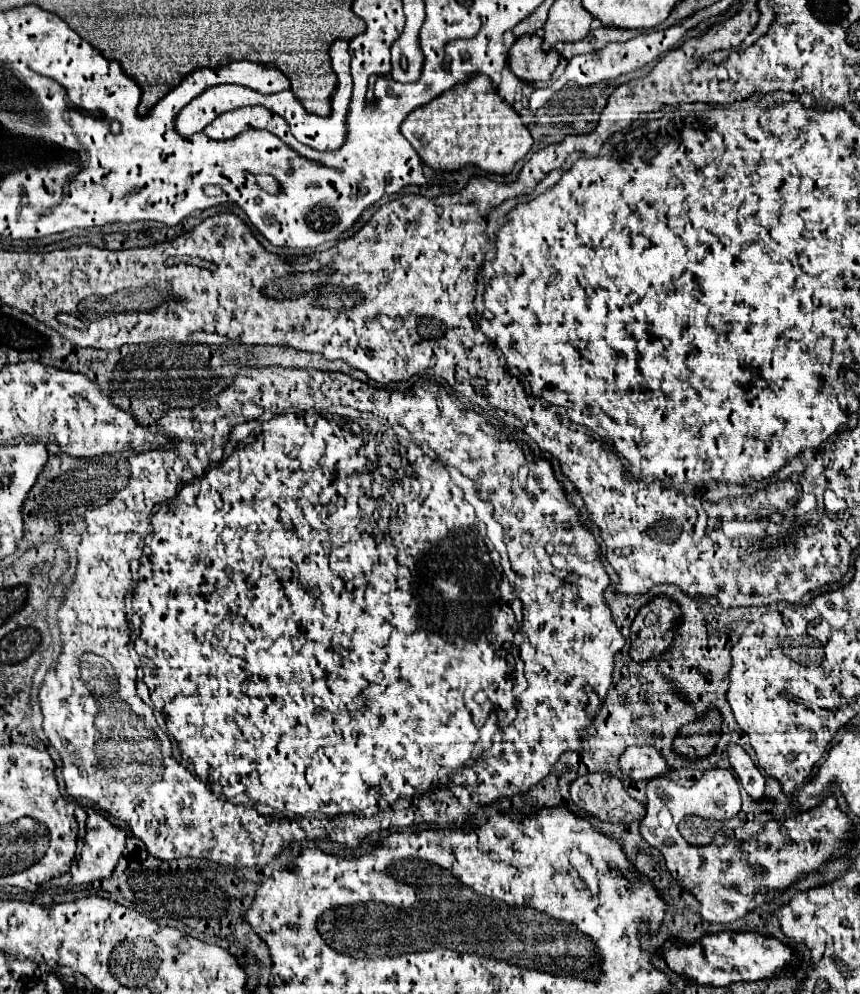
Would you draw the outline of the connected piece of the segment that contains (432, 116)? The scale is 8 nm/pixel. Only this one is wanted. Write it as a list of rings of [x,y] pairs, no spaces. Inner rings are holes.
[[[474,75],[466,87],[448,91],[426,107],[414,109],[402,123],[402,135],[412,143],[428,167],[450,173],[474,165],[488,173],[508,175],[532,147],[528,127],[514,107],[498,97],[486,75]]]

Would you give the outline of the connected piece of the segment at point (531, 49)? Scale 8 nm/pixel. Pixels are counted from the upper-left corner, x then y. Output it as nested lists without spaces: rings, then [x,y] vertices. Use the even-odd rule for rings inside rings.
[[[524,35],[512,45],[508,67],[524,83],[548,81],[558,65],[558,59],[560,55],[556,51],[544,53],[542,39],[538,35]]]

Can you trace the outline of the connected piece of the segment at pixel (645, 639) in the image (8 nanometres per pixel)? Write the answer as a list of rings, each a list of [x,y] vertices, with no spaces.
[[[656,595],[636,615],[630,627],[630,657],[646,661],[668,651],[674,639],[674,617],[678,603],[666,595]]]

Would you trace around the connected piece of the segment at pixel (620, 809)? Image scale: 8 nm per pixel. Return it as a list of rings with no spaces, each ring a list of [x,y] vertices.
[[[588,773],[578,777],[572,785],[570,785],[570,795],[576,807],[588,811],[590,815],[598,817],[600,821],[610,821],[610,823],[632,823],[632,821],[642,821],[646,815],[646,805],[632,799],[626,789],[622,787],[622,781],[612,775],[612,773]]]

